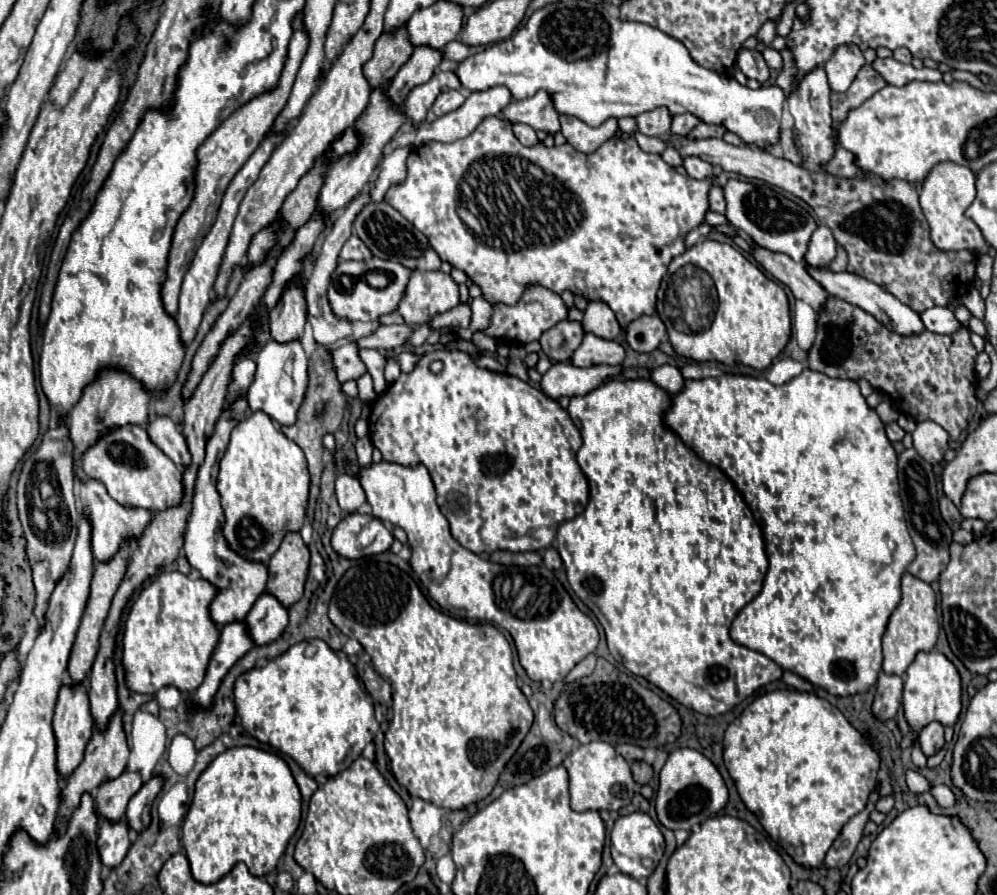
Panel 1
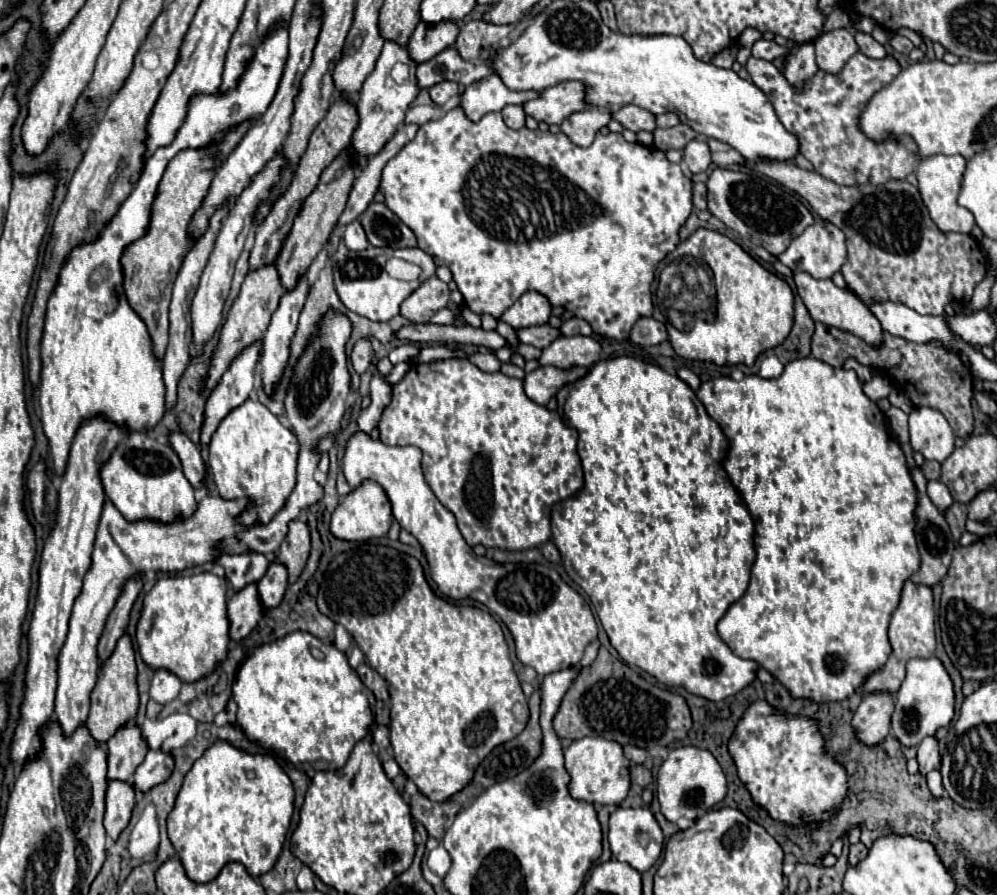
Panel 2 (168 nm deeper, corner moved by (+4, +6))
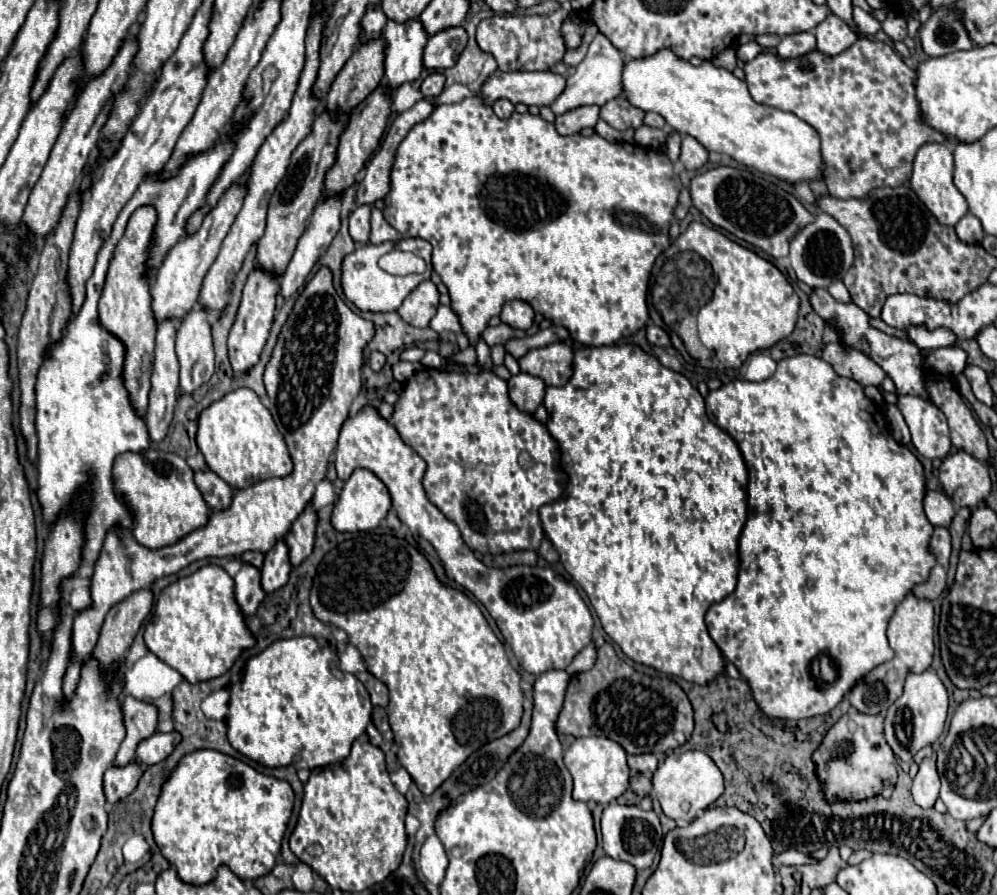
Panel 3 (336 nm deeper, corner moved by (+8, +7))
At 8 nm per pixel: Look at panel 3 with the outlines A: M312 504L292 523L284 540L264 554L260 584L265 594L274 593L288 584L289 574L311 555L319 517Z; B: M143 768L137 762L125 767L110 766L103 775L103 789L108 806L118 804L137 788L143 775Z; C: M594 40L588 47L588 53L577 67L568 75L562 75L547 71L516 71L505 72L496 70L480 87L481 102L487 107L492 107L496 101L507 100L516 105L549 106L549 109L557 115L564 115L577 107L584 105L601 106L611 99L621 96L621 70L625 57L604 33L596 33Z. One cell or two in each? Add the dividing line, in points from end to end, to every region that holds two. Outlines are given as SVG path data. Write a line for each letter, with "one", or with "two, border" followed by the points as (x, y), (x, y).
A: two, border (284, 540), (287, 554), (292, 568)
B: one
C: two, border (566, 75), (563, 89), (548, 105)

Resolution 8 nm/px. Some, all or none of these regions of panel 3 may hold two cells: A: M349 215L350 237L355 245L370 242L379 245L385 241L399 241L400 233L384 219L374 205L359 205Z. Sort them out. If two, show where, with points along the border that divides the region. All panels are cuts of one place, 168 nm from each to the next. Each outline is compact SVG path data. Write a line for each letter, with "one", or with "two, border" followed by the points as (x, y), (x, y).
A: two, border (371, 206), (370, 224), (369, 241)

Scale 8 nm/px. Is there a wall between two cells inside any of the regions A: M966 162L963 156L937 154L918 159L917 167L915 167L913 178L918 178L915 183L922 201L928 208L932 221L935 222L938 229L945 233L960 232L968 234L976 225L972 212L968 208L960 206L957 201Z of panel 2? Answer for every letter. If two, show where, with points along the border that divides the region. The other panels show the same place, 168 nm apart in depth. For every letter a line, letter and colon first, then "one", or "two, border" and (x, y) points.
A: one

